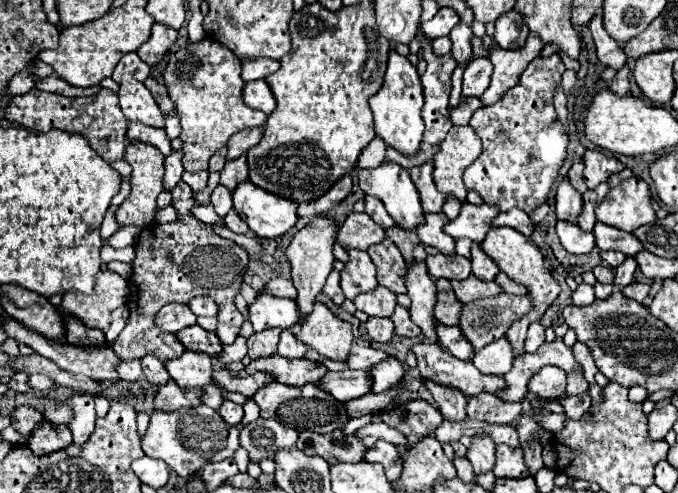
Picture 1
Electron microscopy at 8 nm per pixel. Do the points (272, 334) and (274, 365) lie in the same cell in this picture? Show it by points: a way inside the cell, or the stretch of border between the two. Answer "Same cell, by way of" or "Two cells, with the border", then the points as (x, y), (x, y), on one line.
Two cells, with the border (248, 360), (257, 360), (263, 357), (273, 356), (277, 353)

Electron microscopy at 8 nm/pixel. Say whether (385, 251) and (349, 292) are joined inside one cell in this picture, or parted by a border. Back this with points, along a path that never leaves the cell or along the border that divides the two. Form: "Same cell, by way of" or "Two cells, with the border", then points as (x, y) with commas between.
Two cells, with the border (367, 251), (370, 255), (370, 258), (372, 259), (372, 262), (374, 263), (374, 266), (376, 267), (376, 278), (379, 285)

